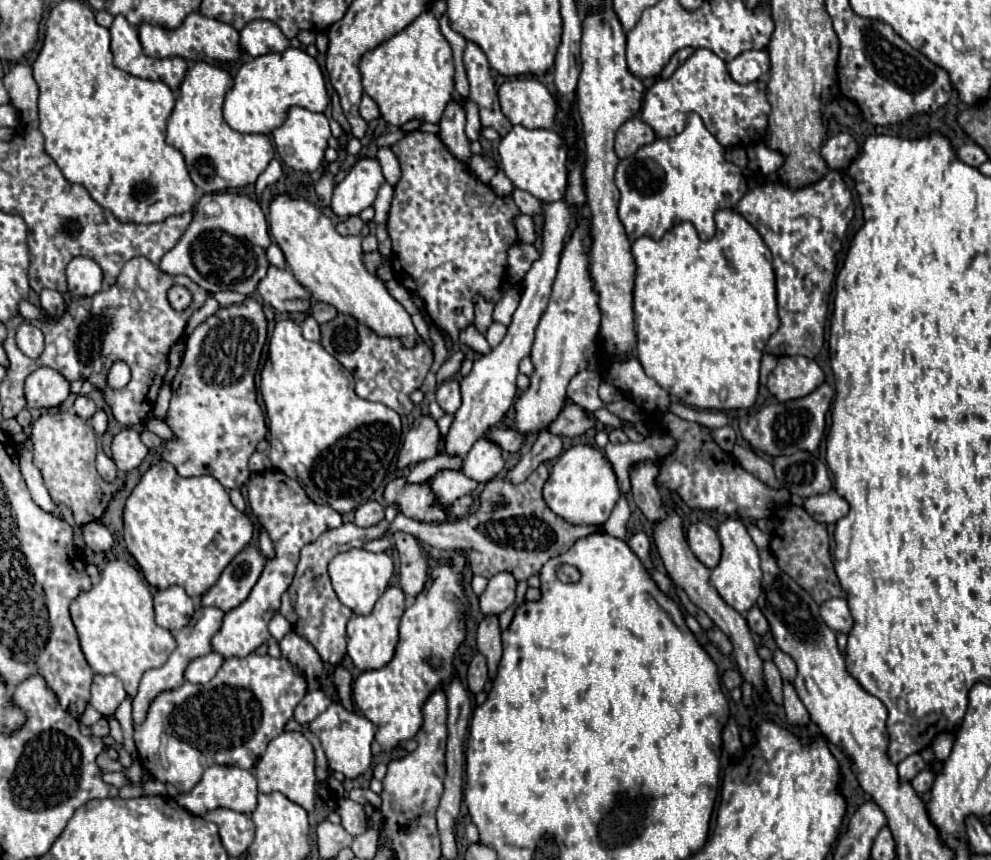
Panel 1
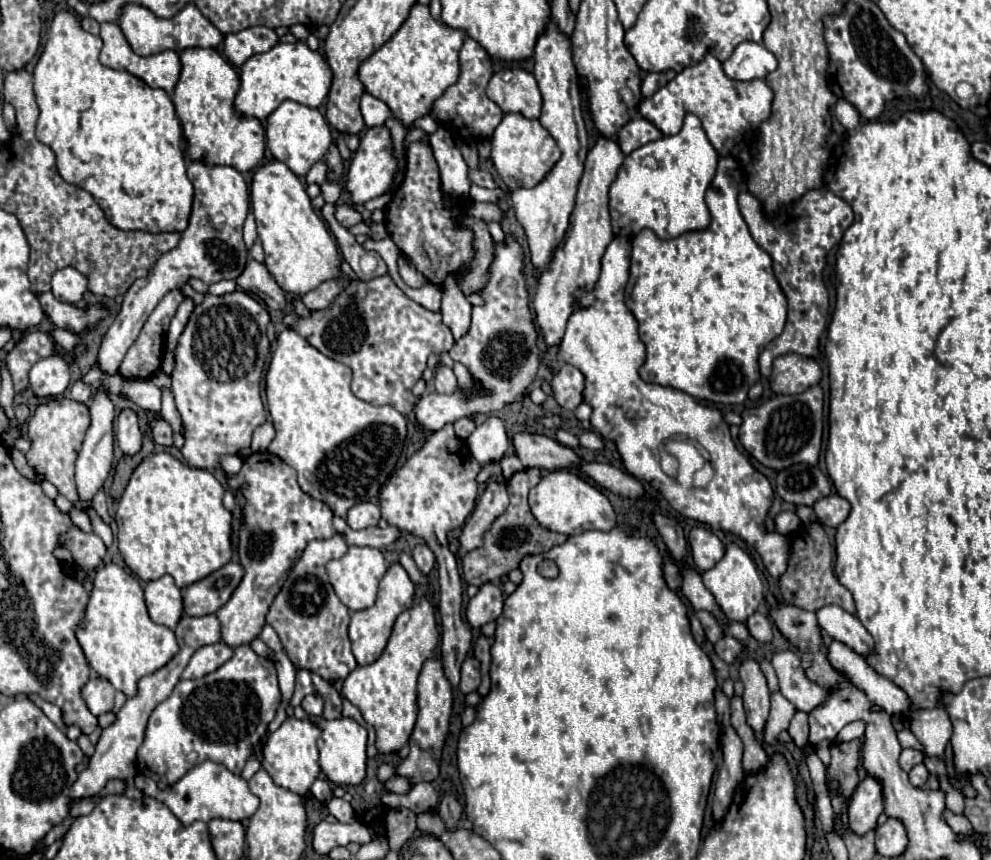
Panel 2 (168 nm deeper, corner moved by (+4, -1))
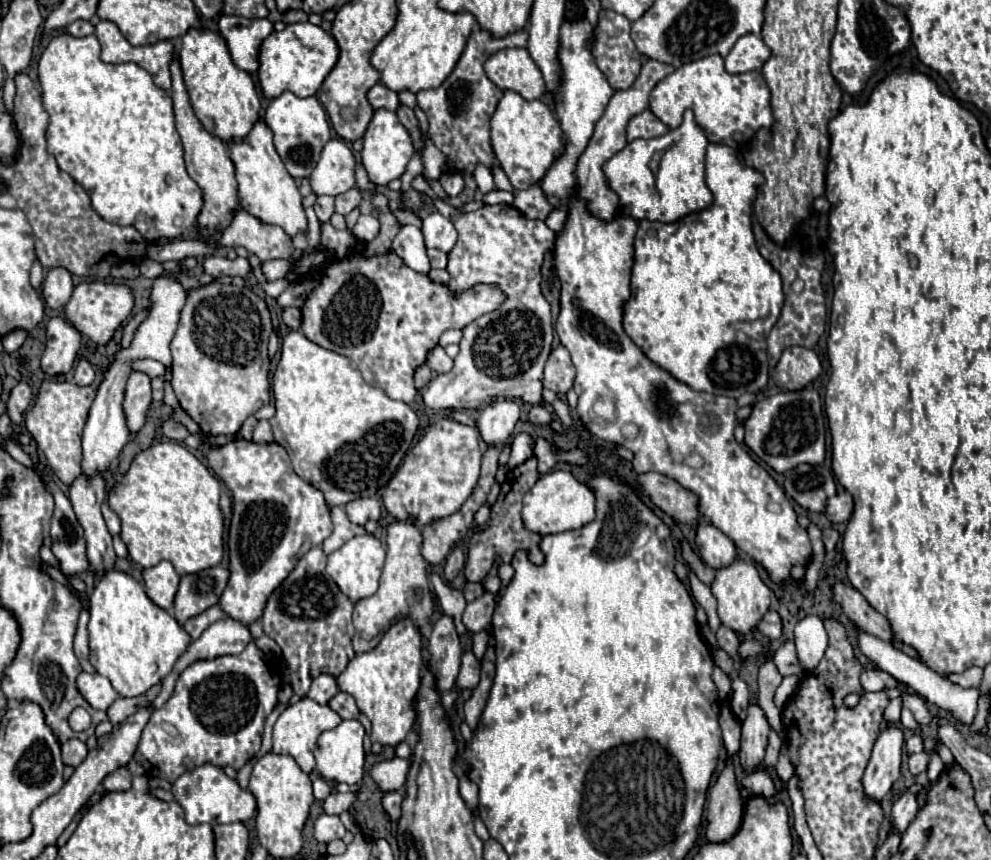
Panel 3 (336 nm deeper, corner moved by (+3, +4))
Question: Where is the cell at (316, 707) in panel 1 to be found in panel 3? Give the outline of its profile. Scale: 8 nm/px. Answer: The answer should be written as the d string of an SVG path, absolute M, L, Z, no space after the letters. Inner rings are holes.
M320 674L318 678L314 678L312 686L310 686L310 692L308 692L308 698L312 698L314 702L318 702L320 706L326 706L328 700L338 692L338 684L336 684L336 678L330 676L330 674Z

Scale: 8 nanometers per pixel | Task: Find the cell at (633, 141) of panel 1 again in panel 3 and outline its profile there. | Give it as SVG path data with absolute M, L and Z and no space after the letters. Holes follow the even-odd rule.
M644 110L628 122L628 142L638 138L656 138L666 134L668 130L670 128L662 124L650 110Z

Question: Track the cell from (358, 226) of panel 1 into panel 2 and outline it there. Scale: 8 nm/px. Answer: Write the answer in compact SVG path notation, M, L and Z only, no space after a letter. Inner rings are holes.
M345 203L345 205L339 205L337 207L337 211L335 211L335 217L337 217L337 221L343 225L343 227L351 227L351 225L355 225L355 223L361 223L361 213L353 207L353 205L349 205L349 203Z

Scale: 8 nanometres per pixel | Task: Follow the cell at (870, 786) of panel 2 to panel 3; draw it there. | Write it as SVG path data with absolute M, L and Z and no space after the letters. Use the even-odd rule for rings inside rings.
M888 726L878 736L862 778L864 794L870 800L882 802L882 798L890 792L892 784L900 776L902 746L904 746L904 736L900 726Z

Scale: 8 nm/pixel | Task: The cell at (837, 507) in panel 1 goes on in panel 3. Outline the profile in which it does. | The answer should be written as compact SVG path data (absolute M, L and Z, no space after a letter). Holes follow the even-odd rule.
M840 490L836 496L832 496L832 498L826 502L824 514L826 514L826 518L828 518L830 522L840 524L840 522L848 522L850 514L852 514L852 508L854 508L852 496L850 496L846 490Z

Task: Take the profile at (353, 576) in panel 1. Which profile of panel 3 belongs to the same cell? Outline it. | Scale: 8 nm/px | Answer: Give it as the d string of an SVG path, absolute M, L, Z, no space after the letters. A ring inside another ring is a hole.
M362 534L362 536L354 536L342 548L332 552L328 556L326 570L332 576L332 580L338 584L342 594L346 594L356 604L358 600L372 596L378 590L378 578L380 578L380 572L384 566L384 556L386 556L386 550L380 544L380 540L372 534Z

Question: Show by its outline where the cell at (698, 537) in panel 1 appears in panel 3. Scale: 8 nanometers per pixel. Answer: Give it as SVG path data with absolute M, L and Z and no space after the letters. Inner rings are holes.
M712 524L698 526L696 546L698 546L702 560L714 570L718 566L728 566L736 558L734 542L726 534L722 534L718 528L714 528Z

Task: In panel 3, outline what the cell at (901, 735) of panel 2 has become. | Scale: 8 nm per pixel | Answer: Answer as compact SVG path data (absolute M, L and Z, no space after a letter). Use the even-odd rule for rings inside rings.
M900 698L890 700L888 708L884 710L884 722L886 722L888 726L900 724L900 708L902 708L902 700L900 700Z

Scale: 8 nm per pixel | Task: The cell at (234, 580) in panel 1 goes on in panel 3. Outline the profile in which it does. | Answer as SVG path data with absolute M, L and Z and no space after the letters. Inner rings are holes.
M214 566L202 570L198 574L182 576L180 588L174 598L174 614L180 624L188 618L202 614L210 606L218 604L220 592L224 592L230 578L230 570L226 566Z

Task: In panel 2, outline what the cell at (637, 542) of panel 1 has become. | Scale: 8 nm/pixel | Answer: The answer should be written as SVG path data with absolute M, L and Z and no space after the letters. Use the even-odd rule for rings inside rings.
M567 469L551 471L549 475L545 475L545 479L541 479L529 491L529 507L533 517L541 523L541 527L563 535L579 535L589 529L609 531L617 523L609 499L599 489L585 483L579 475L569 473Z

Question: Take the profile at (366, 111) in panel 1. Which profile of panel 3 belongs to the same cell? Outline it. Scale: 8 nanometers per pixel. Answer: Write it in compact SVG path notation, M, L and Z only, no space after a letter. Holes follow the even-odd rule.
M376 84L374 88L368 90L368 102L374 110L380 110L380 108L386 108L390 112L396 112L400 108L400 100L398 100L398 94L394 94L392 90L386 90L382 84Z

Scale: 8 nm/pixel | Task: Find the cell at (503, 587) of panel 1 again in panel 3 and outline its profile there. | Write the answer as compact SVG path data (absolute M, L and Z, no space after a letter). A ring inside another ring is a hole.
M484 592L480 598L472 600L466 604L464 614L462 614L462 622L470 632L480 632L484 628L490 626L490 618L494 614L496 608L496 594L492 592Z

